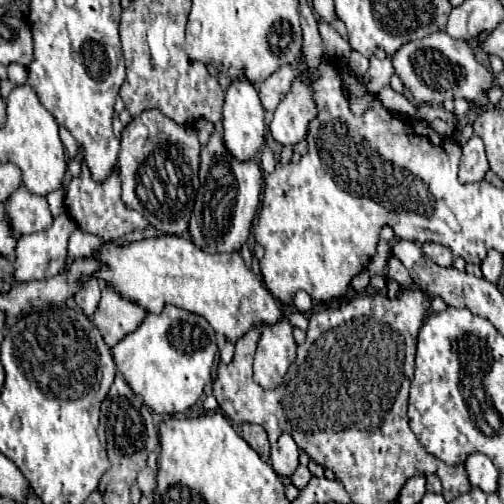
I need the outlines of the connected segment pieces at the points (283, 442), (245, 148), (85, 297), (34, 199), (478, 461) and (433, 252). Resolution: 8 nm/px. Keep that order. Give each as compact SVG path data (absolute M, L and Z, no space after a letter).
M282 433L278 443L272 445L272 453L270 453L272 469L278 475L288 475L290 477L298 467L298 455L300 455L300 449L294 443L294 439L288 433Z
M246 77L232 79L224 101L224 143L236 159L252 159L264 143L264 107L258 97L258 89Z
M90 279L90 281L78 291L78 295L74 295L74 299L76 299L78 307L90 317L90 315L96 311L98 301L100 301L100 285L98 285L98 281L96 281L96 279Z
M20 187L6 203L6 215L16 235L28 235L44 231L52 223L52 213L46 197L30 193L26 187Z
M478 451L470 453L470 457L464 461L464 467L466 467L466 473L468 473L472 487L480 487L486 493L496 491L498 469L494 467L494 463L486 455L482 455Z
M422 243L422 251L440 267L450 267L454 261L454 255L450 255L450 249L438 243Z

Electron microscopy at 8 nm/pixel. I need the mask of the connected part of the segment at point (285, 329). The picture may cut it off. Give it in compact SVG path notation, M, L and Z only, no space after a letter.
M282 315L274 325L264 325L262 329L254 355L254 379L264 389L276 389L296 359L296 341L292 331L294 327L286 315Z

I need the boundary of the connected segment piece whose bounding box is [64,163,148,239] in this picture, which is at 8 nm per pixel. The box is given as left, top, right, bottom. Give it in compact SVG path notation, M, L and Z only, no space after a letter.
M82 163L82 175L78 179L72 179L66 189L64 205L80 229L84 229L92 235L98 235L102 239L118 239L126 233L140 231L148 225L146 219L142 215L138 215L138 211L130 211L124 207L124 203L120 199L120 179L118 179L116 171L110 175L110 179L106 183L100 185L90 179L90 173L84 167L84 163Z

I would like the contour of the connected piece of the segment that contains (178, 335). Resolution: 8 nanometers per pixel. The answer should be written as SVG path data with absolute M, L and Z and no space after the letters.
M166 305L160 315L148 313L134 333L112 347L114 363L132 391L156 413L168 415L180 415L200 399L204 385L210 381L216 353L216 333L210 323L174 305Z

